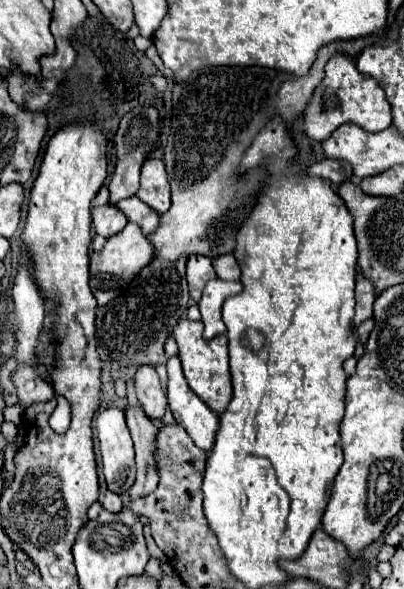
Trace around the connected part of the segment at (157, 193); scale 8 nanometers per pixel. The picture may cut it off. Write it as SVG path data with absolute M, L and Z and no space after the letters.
M147 158L141 170L141 188L137 190L137 198L141 198L147 206L157 210L159 214L167 212L171 206L171 190L169 178L165 172L165 164L159 158Z

